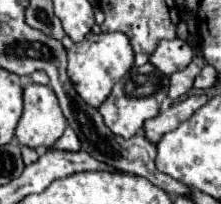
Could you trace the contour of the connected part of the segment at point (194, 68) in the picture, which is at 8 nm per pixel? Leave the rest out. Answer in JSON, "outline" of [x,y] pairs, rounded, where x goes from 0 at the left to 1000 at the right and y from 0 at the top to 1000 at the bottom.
{"outline":[[[873,284],[873,304],[837,333],[837,343],[810,343],[792,363],[774,363],[774,422],[765,422],[765,480],[774,490],[801,490],[810,471],[846,461],[864,431],[873,431],[873,392],[891,382],[891,363],[910,353],[910,333],[928,324],[928,294],[910,284]]]}

